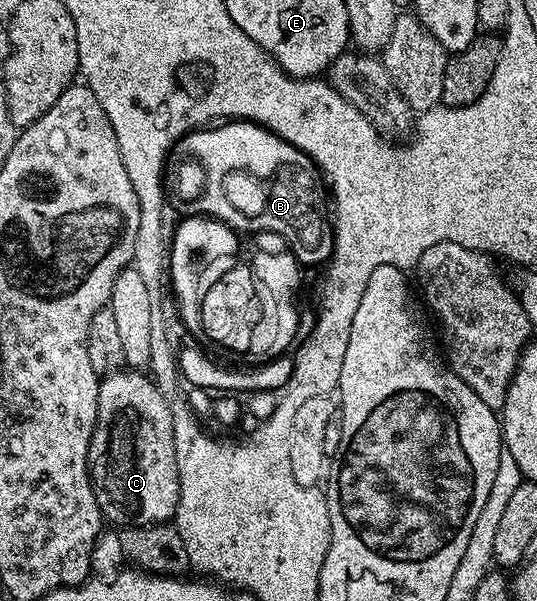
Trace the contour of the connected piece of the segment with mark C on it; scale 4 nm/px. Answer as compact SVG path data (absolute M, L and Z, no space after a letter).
M121 370L101 379L96 429L88 451L88 474L92 478L92 493L105 521L113 520L120 524L116 526L137 528L147 524L167 524L175 517L180 483L174 454L172 415L151 375L140 370Z

